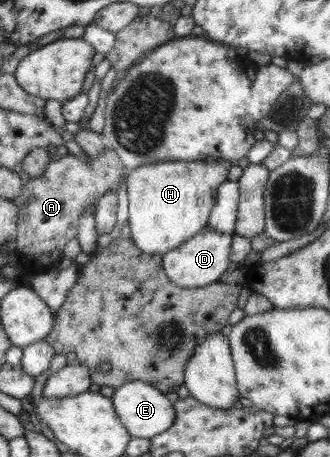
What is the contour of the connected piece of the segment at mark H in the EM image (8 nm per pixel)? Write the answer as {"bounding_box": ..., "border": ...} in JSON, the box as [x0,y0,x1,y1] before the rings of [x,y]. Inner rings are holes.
{"bounding_box":[126,161,236,254],"border":[[[236,161],[156,162],[129,170],[126,187],[131,240],[144,254],[166,254],[207,225],[218,188]]]}

